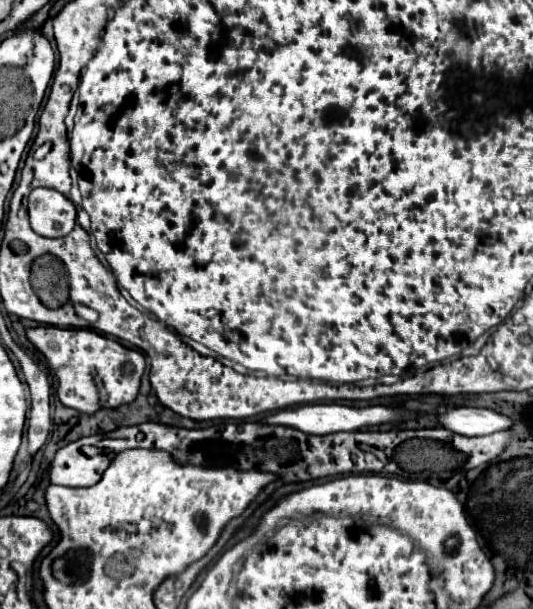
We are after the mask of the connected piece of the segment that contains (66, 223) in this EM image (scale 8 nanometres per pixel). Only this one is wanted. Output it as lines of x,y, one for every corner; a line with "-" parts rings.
35,188
29,194
29,222
33,232
45,238
67,236
75,226
75,206
61,192
51,188

